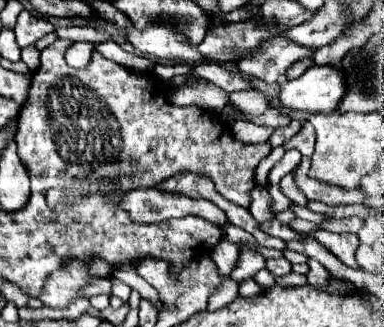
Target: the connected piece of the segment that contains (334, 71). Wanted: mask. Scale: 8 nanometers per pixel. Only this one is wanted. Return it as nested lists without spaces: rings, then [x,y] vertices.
[[[313,65],[299,79],[287,81],[281,89],[281,105],[307,113],[331,113],[339,107],[347,85],[339,67]]]

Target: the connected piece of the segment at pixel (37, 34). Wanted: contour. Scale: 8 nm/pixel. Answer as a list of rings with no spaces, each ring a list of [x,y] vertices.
[[[27,9],[19,15],[17,25],[15,25],[15,35],[17,35],[19,47],[33,45],[47,33],[51,33],[51,23],[47,19],[39,19],[33,13],[29,13]]]

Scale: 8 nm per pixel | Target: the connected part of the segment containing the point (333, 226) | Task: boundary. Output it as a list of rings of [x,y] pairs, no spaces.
[[[345,217],[343,219],[329,219],[320,224],[321,230],[327,230],[334,233],[357,233],[363,227],[361,217]]]

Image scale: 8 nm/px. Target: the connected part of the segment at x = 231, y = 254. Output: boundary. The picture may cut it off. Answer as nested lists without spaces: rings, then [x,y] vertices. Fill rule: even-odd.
[[[221,241],[219,245],[215,245],[213,253],[211,253],[213,261],[217,263],[219,267],[219,273],[221,275],[229,275],[237,263],[237,257],[239,257],[239,247],[237,245],[231,245],[227,241]]]

